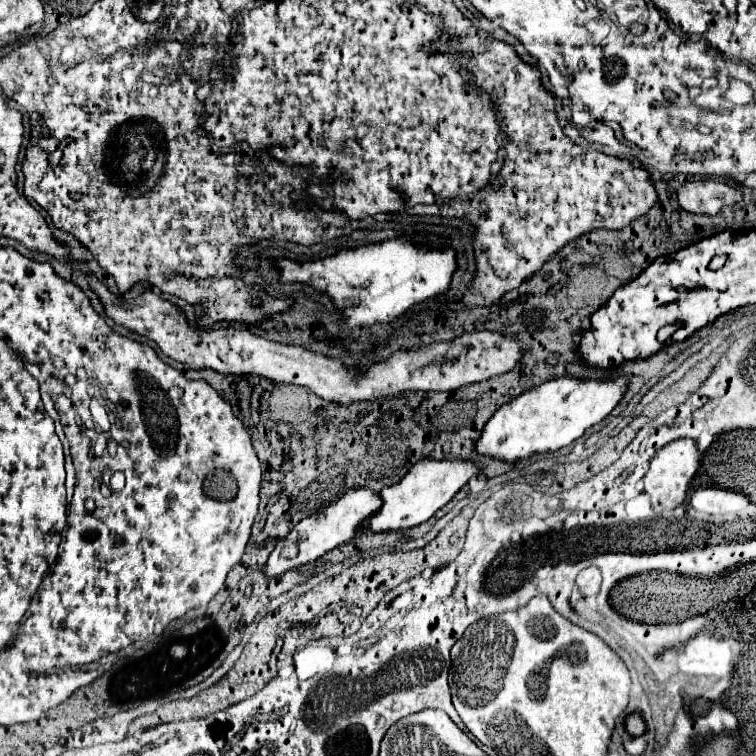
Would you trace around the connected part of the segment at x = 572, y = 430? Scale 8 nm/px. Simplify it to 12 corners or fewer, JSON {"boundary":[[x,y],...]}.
{"boundary":[[556,376],[488,420],[480,454],[554,452],[604,420],[626,376]]}

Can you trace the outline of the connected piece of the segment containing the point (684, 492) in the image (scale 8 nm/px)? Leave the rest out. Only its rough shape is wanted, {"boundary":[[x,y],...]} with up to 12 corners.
{"boundary":[[674,440],[650,460],[642,478],[656,512],[688,496],[700,454]]}

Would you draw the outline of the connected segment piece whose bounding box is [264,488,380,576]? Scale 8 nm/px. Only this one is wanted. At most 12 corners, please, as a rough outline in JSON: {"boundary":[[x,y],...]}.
{"boundary":[[348,488],[276,544],[266,576],[354,538],[380,494]]}

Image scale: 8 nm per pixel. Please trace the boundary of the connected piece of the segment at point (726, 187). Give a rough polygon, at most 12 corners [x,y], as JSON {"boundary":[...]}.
{"boundary":[[716,178],[690,180],[676,194],[680,208],[716,214],[742,200]]}

